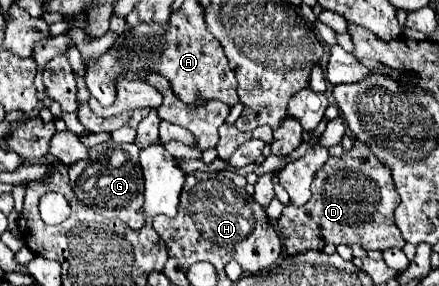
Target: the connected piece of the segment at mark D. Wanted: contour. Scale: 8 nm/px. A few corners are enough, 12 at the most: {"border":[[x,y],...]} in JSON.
{"border":[[362,142],[278,220],[288,254],[402,248],[390,168]]}

